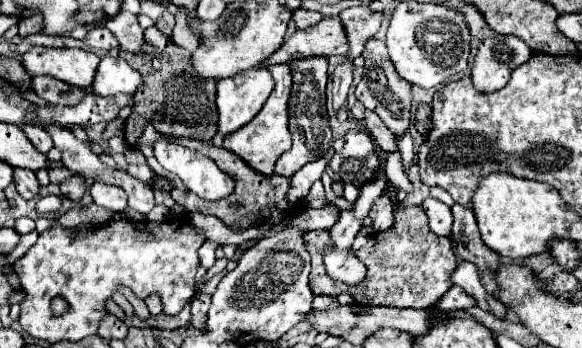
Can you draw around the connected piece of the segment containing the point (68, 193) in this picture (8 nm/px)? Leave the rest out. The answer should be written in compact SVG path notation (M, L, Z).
M78 174L66 178L66 180L60 184L62 194L64 194L66 198L70 198L70 200L80 200L80 198L84 196L86 188L88 188L88 186L86 186L86 180L84 180L82 176L78 176Z

